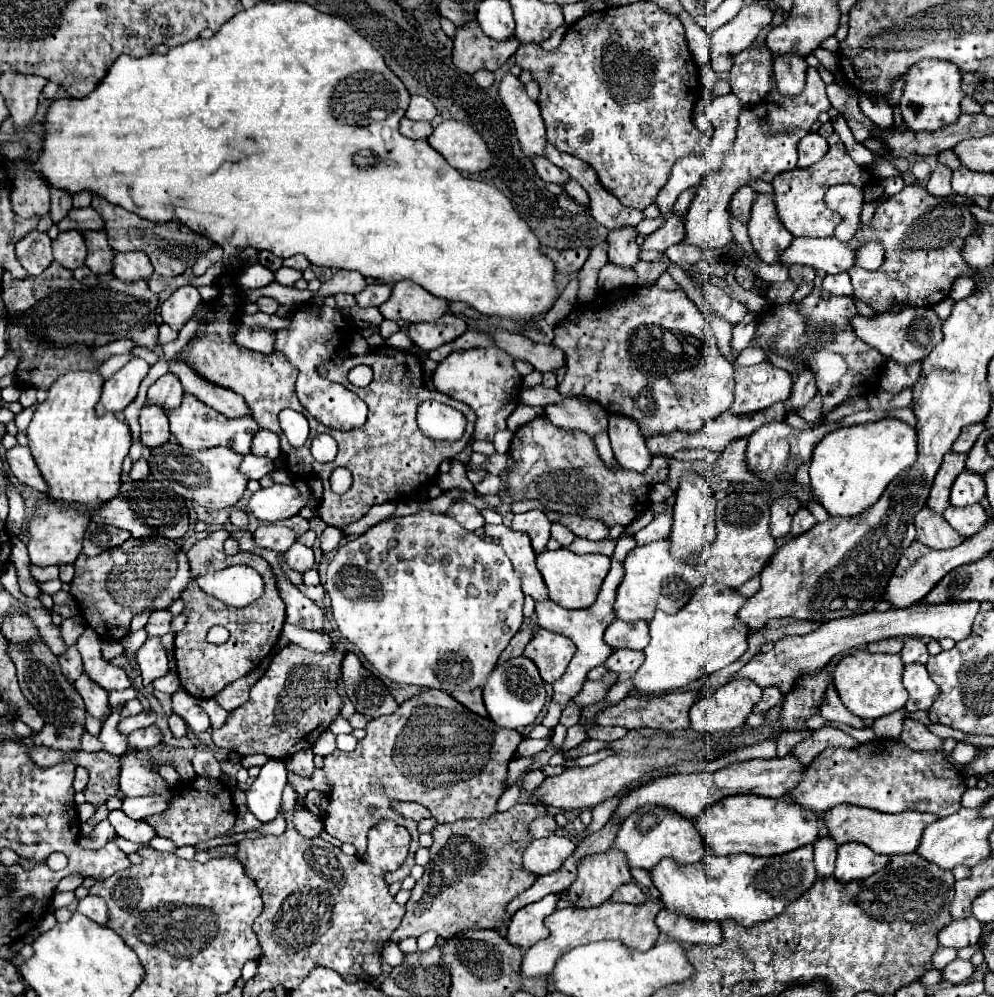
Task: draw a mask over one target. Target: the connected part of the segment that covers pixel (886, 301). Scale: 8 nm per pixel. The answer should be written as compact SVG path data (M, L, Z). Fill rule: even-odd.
M910 184L898 194L890 196L874 214L866 230L858 230L856 238L848 242L854 250L870 240L880 240L886 250L886 260L878 270L852 268L854 296L872 306L874 312L884 312L894 300L910 306L934 306L948 298L956 278L972 278L972 268L962 256L968 236L978 230L978 220L970 212L974 200L952 194L948 198L932 196L924 186Z

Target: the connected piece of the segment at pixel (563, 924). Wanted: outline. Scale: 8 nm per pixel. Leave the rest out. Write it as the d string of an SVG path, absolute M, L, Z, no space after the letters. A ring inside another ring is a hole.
M606 902L604 906L598 906L592 910L580 910L576 906L554 910L554 914L544 920L544 926L550 930L550 938L534 944L532 948L528 948L524 952L520 974L522 974L522 978L544 978L544 980L548 980L548 976L554 970L554 964L558 962L558 958L562 954L570 952L576 946L598 942L598 940L616 940L616 942L620 942L632 950L640 950L640 952L650 950L660 936L660 930L654 922L660 908L662 908L660 902L646 902L640 906Z

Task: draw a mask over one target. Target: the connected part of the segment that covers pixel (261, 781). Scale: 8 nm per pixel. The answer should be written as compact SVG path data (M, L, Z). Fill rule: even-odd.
M270 758L252 786L244 792L248 810L262 822L270 822L276 818L280 810L282 790L286 786L286 764L282 760Z

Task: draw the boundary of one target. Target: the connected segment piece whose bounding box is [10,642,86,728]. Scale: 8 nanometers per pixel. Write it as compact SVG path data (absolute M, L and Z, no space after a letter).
M44 642L40 646L10 646L10 658L18 670L18 682L26 700L38 710L42 720L54 728L66 726L86 726L86 708L80 692L76 690L74 682L70 682L58 664L58 658L46 648Z

